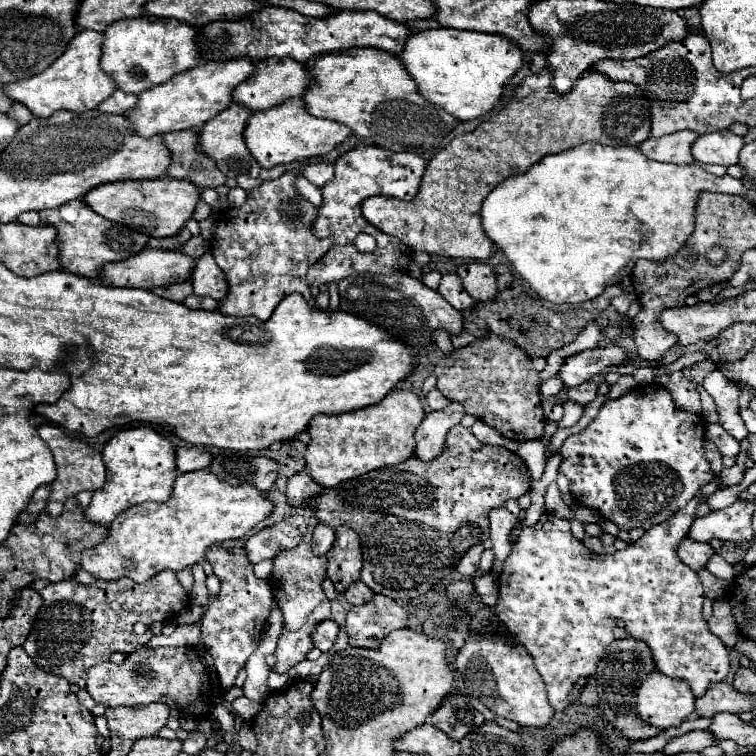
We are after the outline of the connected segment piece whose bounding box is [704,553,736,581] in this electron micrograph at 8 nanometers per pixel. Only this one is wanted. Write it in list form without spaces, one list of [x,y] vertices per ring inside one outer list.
[[[718,553],[716,555],[712,555],[710,557],[710,561],[706,563],[706,567],[704,567],[706,571],[710,571],[714,577],[718,577],[718,579],[726,579],[726,581],[734,581],[734,567],[730,565],[730,563],[726,563]]]

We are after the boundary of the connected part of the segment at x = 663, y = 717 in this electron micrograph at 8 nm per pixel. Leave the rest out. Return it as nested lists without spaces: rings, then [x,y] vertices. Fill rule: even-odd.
[[[660,671],[648,675],[638,689],[638,713],[658,729],[678,727],[694,711],[694,695],[684,681],[664,677]]]

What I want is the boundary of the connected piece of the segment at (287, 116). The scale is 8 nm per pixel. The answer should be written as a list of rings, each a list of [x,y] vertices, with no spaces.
[[[300,97],[288,99],[288,101],[280,103],[278,107],[270,107],[266,111],[256,111],[250,117],[248,127],[244,131],[250,153],[260,163],[260,167],[266,167],[266,169],[270,169],[274,165],[286,165],[286,163],[310,159],[310,157],[324,157],[336,145],[344,143],[352,135],[354,133],[350,133],[350,129],[346,125],[340,125],[330,119],[312,117],[306,111]]]

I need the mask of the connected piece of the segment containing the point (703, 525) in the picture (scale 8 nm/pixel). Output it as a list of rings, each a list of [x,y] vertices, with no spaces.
[[[738,499],[730,507],[694,519],[688,537],[694,541],[710,541],[710,539],[720,539],[730,543],[752,541],[754,537],[752,513],[754,513],[754,503]]]

